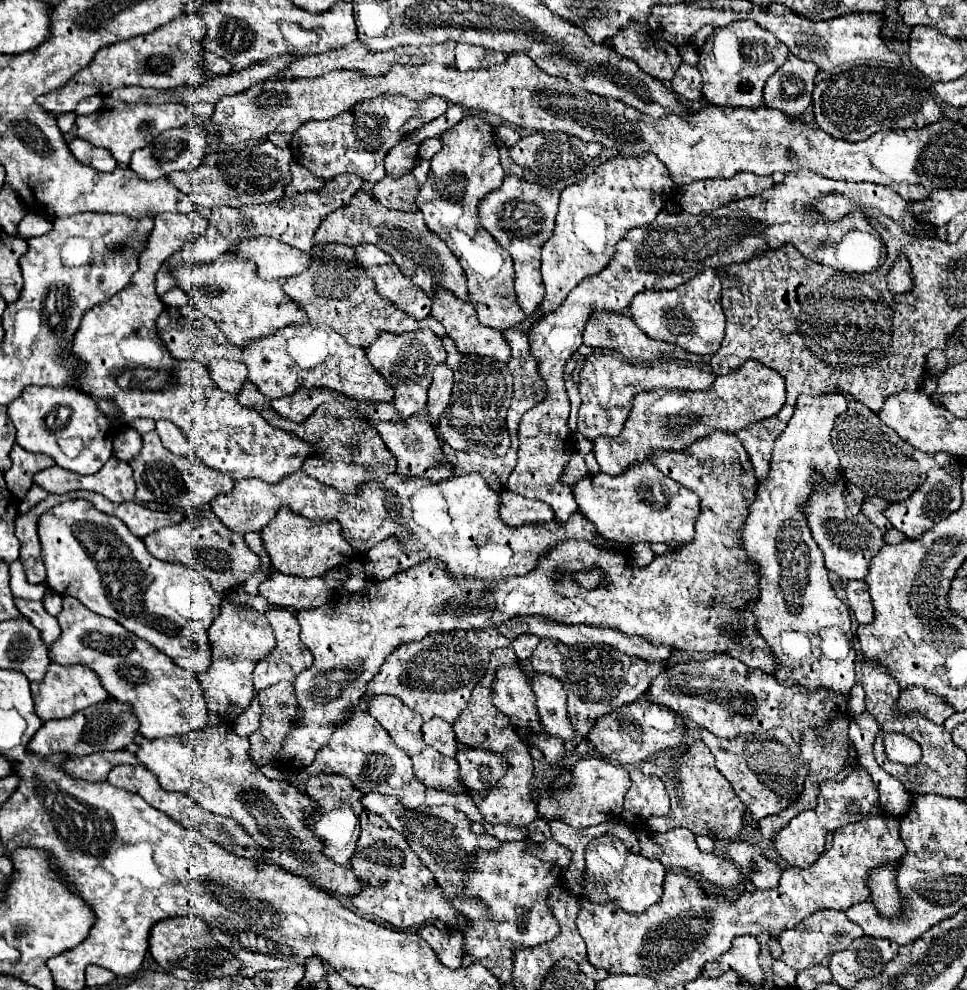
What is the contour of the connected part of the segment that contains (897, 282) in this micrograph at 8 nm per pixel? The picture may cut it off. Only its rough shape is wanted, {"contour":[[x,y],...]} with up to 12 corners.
{"contour":[[900,256],[888,274],[894,294],[912,288],[910,264]]}

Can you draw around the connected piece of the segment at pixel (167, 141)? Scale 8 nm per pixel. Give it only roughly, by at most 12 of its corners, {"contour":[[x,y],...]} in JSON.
{"contour":[[206,130],[162,132],[136,150],[130,168],[144,180],[202,164]]}

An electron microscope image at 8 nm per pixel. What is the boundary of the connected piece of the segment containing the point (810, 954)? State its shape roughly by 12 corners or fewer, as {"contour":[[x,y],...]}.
{"contour":[[826,908],[782,932],[780,960],[820,964],[864,934]]}

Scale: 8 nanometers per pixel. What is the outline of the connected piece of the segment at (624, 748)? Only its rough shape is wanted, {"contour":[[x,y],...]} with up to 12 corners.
{"contour":[[636,700],[592,726],[594,748],[638,766],[680,746],[684,720]]}

